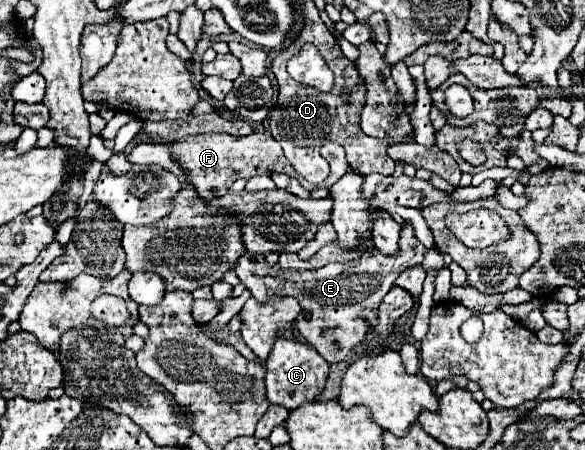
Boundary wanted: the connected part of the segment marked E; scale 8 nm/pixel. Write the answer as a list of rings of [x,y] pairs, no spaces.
[[[403,224],[399,252],[393,256],[383,256],[375,248],[363,254],[359,260],[347,264],[327,264],[319,270],[279,270],[279,264],[269,266],[263,254],[251,254],[249,250],[235,262],[233,270],[239,276],[239,282],[259,300],[265,302],[273,294],[293,294],[299,298],[301,314],[299,314],[299,334],[315,346],[315,350],[327,362],[343,362],[349,360],[349,354],[355,346],[363,342],[363,338],[375,326],[379,304],[383,296],[391,290],[399,272],[409,266],[417,266],[423,262],[427,248],[415,238],[413,226]]]

